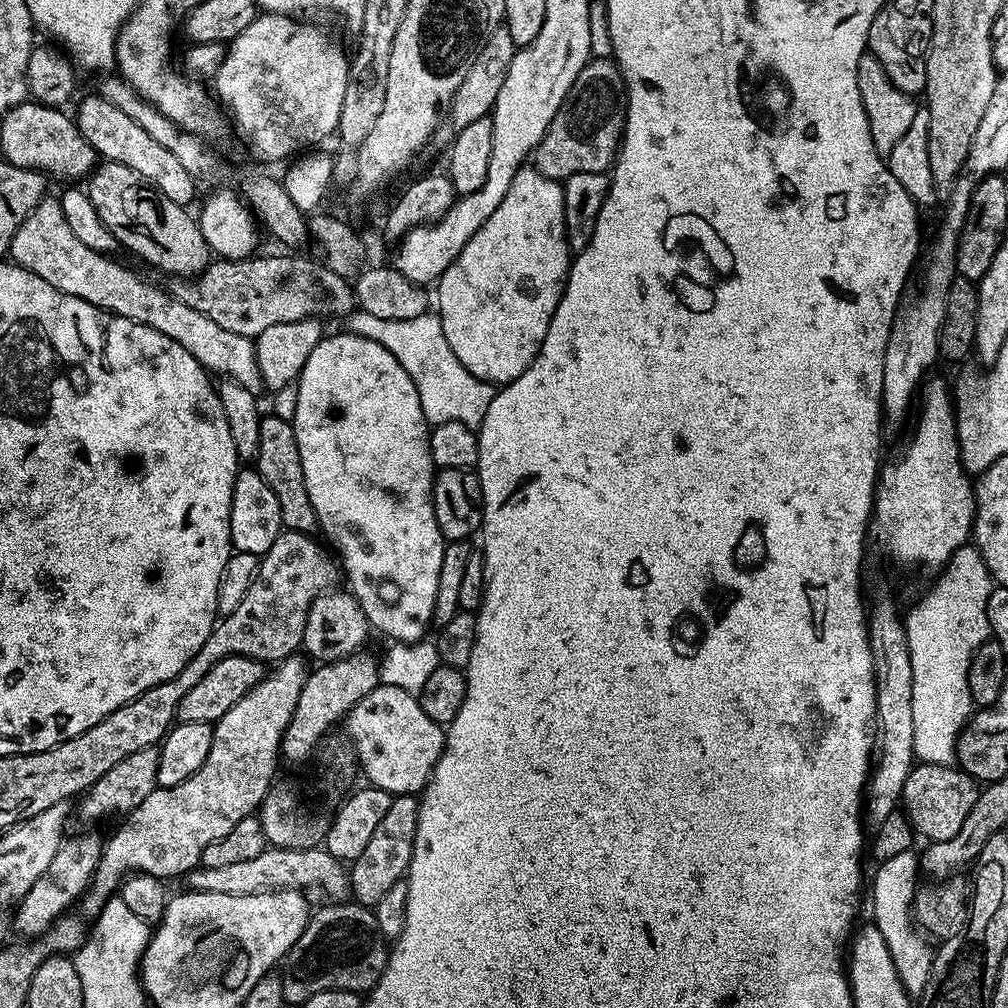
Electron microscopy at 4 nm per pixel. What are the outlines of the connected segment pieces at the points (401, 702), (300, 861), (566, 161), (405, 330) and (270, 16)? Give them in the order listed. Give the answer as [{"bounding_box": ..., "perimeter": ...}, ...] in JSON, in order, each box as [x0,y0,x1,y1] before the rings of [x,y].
[{"bounding_box":[342,684,445,796],"perimeter":[[[379,684],[362,702],[358,702],[342,721],[356,747],[359,771],[374,788],[391,792],[393,796],[423,793],[432,777],[434,766],[444,749],[445,729],[422,710],[413,693],[398,686]]]},{"bounding_box":[187,846,350,902],"perimeter":[[[323,846],[310,849],[286,849],[267,847],[258,858],[234,862],[227,866],[197,866],[187,873],[187,887],[206,894],[254,894],[274,892],[278,888],[294,888],[316,902],[344,902],[350,896],[350,872],[338,858],[334,858]]]},{"bounding_box":[534,58,622,182],"perimeter":[[[592,58],[589,59],[588,65],[581,70],[578,74],[578,84],[574,84],[574,87],[578,92],[578,98],[576,98],[576,114],[572,114],[572,99],[567,97],[562,102],[562,106],[558,110],[558,114],[554,114],[554,122],[550,122],[550,126],[546,130],[546,134],[542,138],[542,142],[537,146],[534,153],[534,167],[546,178],[551,180],[558,180],[563,182],[570,174],[590,174],[591,172],[608,172],[612,165],[616,162],[616,154],[618,149],[614,147],[614,136],[622,136],[622,134],[614,134],[614,130],[610,128],[608,124],[608,130],[600,130],[596,132],[596,140],[594,142],[584,142],[586,136],[592,136],[586,128],[586,120],[594,118],[594,108],[602,102],[608,100],[608,84],[610,80],[622,80],[622,73],[615,63],[608,58]]]},{"bounding_box":[346,310,497,429],"perimeter":[[[357,310],[347,317],[346,328],[355,336],[365,336],[386,346],[386,350],[390,350],[390,354],[394,354],[394,358],[402,362],[402,370],[410,374],[418,390],[418,402],[422,402],[422,414],[429,425],[462,422],[479,429],[482,418],[486,418],[486,410],[490,410],[490,402],[495,398],[497,389],[484,380],[474,378],[474,374],[470,374],[470,370],[466,370],[466,366],[462,366],[462,362],[454,358],[454,350],[450,350],[450,342],[446,342],[446,334],[442,334],[439,315],[426,311],[418,318],[390,322]]]},{"bounding_box":[214,12,350,161],"perimeter":[[[265,12],[257,15],[256,20],[227,45],[228,53],[222,62],[222,70],[218,70],[214,78],[215,95],[226,112],[228,107],[227,115],[236,119],[237,130],[260,160],[287,161],[305,150],[323,145],[320,143],[339,129],[350,56],[347,51],[344,53],[338,41],[331,40],[316,27],[320,26],[295,16]]]}]

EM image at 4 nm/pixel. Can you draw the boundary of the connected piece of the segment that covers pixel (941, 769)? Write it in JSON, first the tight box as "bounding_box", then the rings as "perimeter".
{"bounding_box":[901,763,979,841],"perimeter":[[[917,763],[903,786],[901,803],[912,828],[927,841],[946,841],[958,834],[979,796],[979,783],[953,765]]]}

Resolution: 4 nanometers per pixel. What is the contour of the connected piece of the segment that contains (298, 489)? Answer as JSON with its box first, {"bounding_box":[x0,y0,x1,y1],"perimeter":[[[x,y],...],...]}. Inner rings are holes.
{"bounding_box":[254,414,318,533],"perimeter":[[[271,414],[261,419],[254,467],[266,486],[274,490],[274,498],[278,498],[284,528],[289,532],[315,533],[318,528],[318,514],[314,514],[310,494],[306,494],[306,478],[302,474],[302,458],[298,454],[298,438],[292,429],[291,420],[283,420]]]}

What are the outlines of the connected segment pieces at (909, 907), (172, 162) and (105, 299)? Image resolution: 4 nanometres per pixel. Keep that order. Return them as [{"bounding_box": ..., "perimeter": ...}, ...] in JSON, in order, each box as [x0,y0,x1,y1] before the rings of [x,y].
[{"bounding_box":[872,850,934,998],"perimeter":[[[909,850],[904,853],[896,854],[890,861],[882,861],[878,864],[876,877],[872,880],[872,916],[875,926],[882,932],[886,940],[886,946],[889,947],[890,957],[894,960],[894,966],[897,967],[898,978],[901,980],[901,986],[912,998],[918,998],[924,993],[926,982],[930,978],[932,969],[932,957],[934,955],[933,945],[928,945],[929,941],[918,931],[914,923],[914,901],[918,891],[916,884],[916,872],[918,876],[918,856],[915,851]]]},{"bounding_box":[74,94,197,205],"perimeter":[[[92,94],[77,106],[74,119],[86,142],[94,146],[97,157],[130,166],[130,170],[138,170],[138,174],[142,174],[142,178],[146,178],[158,191],[166,194],[170,202],[191,205],[191,200],[196,196],[197,181],[182,167],[182,162],[178,162],[178,157],[170,154],[166,146],[154,142],[154,138],[150,138],[150,134],[146,134],[146,130],[142,130],[142,126],[138,126],[134,118],[130,118],[130,114],[118,110],[118,106],[106,102],[106,98]]]},{"bounding_box":[10,199,264,393],"perimeter":[[[59,199],[41,200],[22,226],[18,226],[18,234],[14,234],[12,239],[10,256],[20,267],[38,274],[38,278],[50,282],[50,286],[59,292],[77,296],[98,306],[103,312],[130,318],[166,334],[166,338],[174,338],[174,342],[178,342],[182,350],[190,350],[190,354],[194,354],[194,358],[209,373],[238,382],[251,392],[259,393],[264,388],[253,337],[222,330],[222,326],[218,326],[218,322],[210,322],[206,314],[198,314],[198,310],[190,310],[186,302],[178,302],[171,291],[164,289],[163,292],[158,285],[143,280],[134,269],[112,260],[116,258],[111,255],[90,250],[90,246],[86,246],[70,230]]]}]

